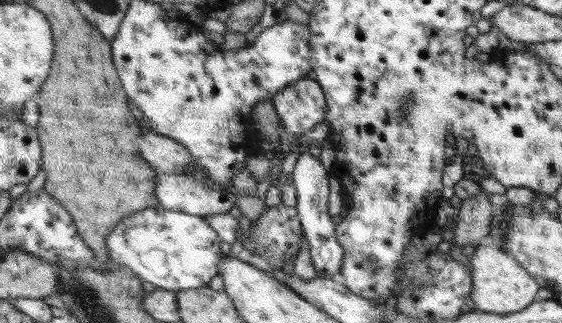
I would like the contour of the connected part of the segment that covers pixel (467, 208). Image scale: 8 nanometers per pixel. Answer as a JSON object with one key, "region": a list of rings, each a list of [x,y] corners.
{"region":[[[481,189],[479,195],[462,201],[453,229],[453,244],[459,247],[467,244],[477,245],[490,233],[492,220],[489,192]]]}

